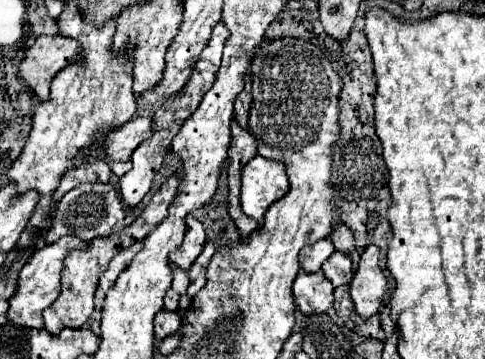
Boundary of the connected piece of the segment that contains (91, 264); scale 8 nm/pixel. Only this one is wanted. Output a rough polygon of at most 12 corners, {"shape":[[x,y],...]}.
{"shape":[[169,178],[125,230],[65,258],[63,288],[43,312],[45,330],[81,328],[113,254],[167,218]]}

